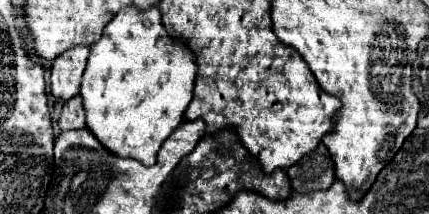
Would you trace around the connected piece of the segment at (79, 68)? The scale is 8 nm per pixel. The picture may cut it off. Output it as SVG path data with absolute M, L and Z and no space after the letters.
M75 46L53 60L51 66L51 94L59 100L69 100L79 94L81 76L87 64L89 48Z

